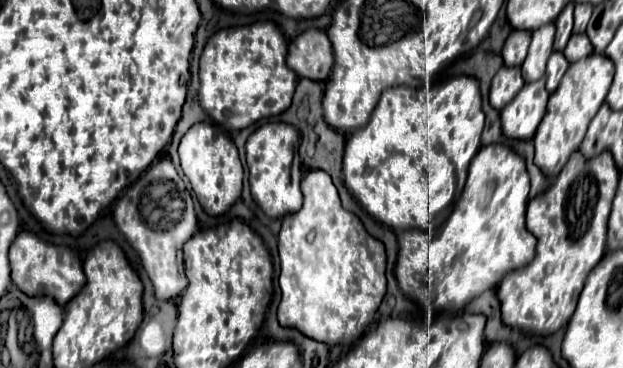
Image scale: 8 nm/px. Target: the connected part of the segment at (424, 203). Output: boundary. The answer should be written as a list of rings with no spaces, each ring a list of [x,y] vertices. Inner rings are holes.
[[[455,76],[423,88],[391,86],[391,90],[381,94],[367,126],[347,136],[343,156],[345,186],[379,222],[395,230],[429,230],[441,220],[439,214],[453,204],[455,192],[463,188],[469,162],[481,148],[483,122],[485,114],[481,110],[479,80],[473,76]]]

